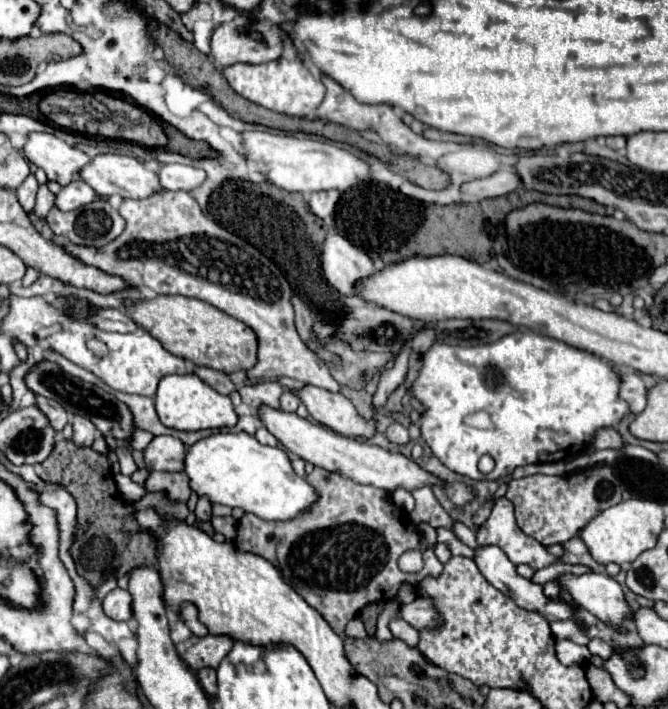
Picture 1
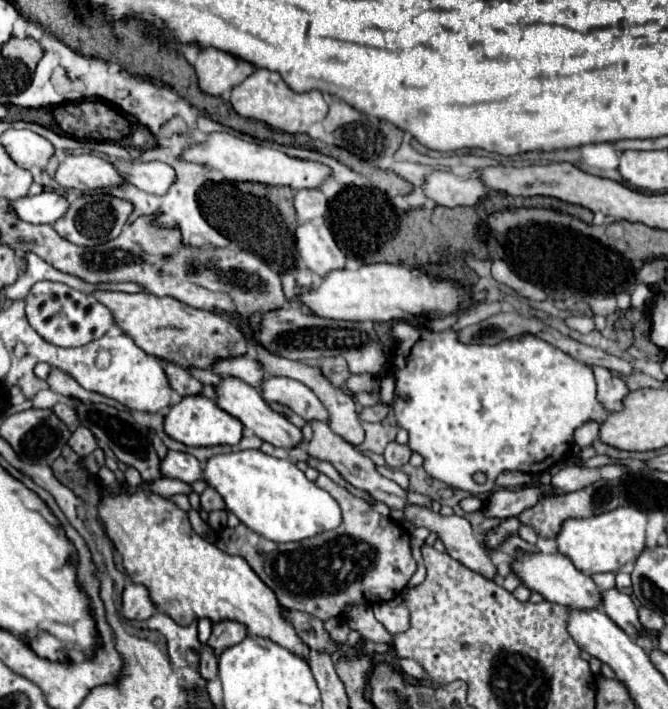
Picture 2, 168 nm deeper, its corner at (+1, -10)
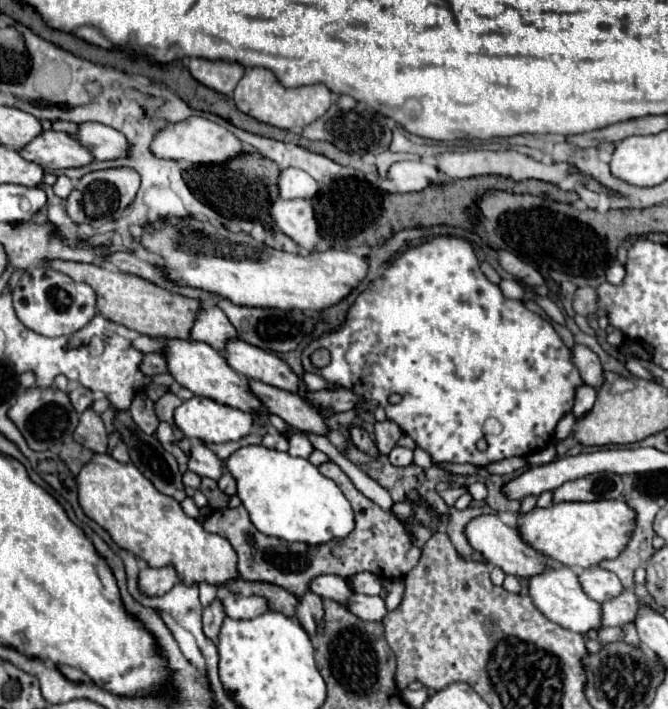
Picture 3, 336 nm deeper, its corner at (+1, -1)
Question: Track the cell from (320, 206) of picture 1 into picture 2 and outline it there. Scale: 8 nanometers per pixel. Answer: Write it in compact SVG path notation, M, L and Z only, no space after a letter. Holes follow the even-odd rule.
M303 188L303 190L295 192L293 206L295 206L297 220L299 222L309 222L309 220L319 218L319 216L325 214L325 210L327 210L327 198L319 190Z

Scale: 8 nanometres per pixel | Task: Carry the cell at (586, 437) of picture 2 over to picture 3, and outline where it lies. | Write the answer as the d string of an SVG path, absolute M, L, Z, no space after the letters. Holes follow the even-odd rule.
M581 385L577 389L577 395L575 395L575 405L573 405L573 415L575 419L581 419L589 413L589 409L593 409L597 401L597 391L589 385Z

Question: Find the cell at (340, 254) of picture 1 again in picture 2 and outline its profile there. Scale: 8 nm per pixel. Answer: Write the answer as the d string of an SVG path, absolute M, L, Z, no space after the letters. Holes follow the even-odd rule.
M303 222L295 226L293 236L297 254L311 272L325 276L331 270L345 268L345 254L337 248L333 234L327 226Z

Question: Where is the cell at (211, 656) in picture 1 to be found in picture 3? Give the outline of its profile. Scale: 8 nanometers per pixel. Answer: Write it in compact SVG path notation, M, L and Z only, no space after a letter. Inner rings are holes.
M223 593L221 597L225 615L231 619L253 619L267 611L267 603L261 597L243 597L237 593Z

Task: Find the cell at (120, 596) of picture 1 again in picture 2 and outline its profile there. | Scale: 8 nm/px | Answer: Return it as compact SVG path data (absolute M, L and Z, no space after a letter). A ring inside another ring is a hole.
M127 582L123 590L123 616L129 620L147 620L157 612L157 606L149 598L149 590L141 584Z

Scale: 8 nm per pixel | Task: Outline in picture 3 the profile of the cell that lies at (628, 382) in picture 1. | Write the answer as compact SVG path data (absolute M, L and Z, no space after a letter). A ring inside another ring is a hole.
M575 345L571 349L573 353L573 363L577 365L579 373L581 373L581 379L593 387L593 389L599 389L603 383L605 383L605 369L599 361L599 357L585 345Z

